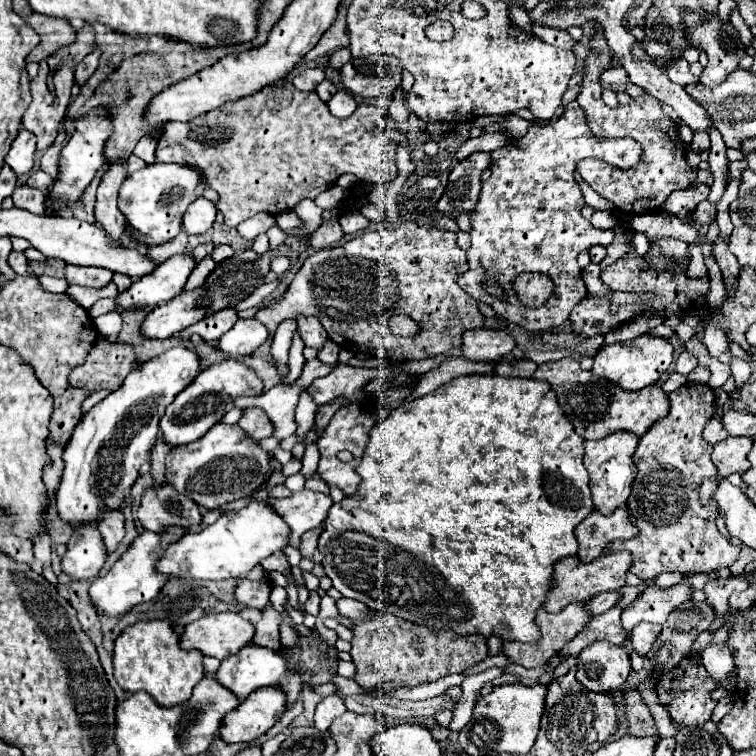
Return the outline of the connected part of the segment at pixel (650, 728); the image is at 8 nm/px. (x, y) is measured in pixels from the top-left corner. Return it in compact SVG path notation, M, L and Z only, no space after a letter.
M624 690L624 692L620 692L620 696L622 696L622 700L630 700L624 704L628 734L632 734L632 736L658 736L658 728L654 724L654 718L652 718L646 702L640 698L638 690Z

